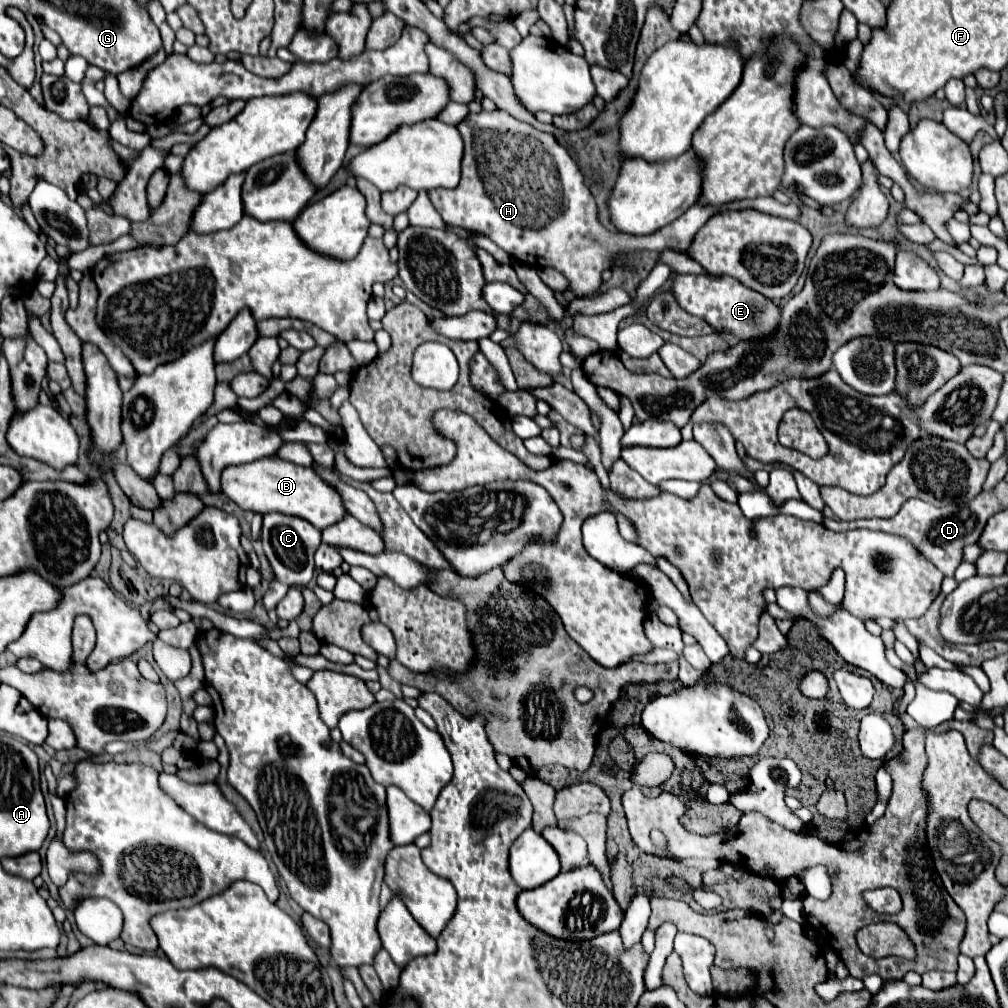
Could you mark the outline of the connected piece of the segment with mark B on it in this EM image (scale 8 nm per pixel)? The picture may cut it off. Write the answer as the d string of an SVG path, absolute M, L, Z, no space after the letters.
M278 456L270 458L260 458L250 464L240 464L240 466L226 466L222 470L222 488L224 494L236 502L244 510L260 512L260 514L270 514L270 512L280 512L288 516L298 516L318 530L324 530L326 526L336 524L344 516L342 500L340 494L322 482L312 468L304 468L286 460L280 460Z

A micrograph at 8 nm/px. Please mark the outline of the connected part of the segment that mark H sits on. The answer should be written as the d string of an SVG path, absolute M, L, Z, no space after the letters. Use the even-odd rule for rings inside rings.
M482 110L480 114L470 114L464 122L458 124L458 130L466 146L462 158L462 180L452 190L428 190L428 198L436 212L446 224L460 226L464 230L490 238L522 264L560 270L570 280L572 292L578 296L600 288L602 272L610 268L612 256L640 250L672 250L686 254L688 246L692 244L692 236L696 236L700 226L704 226L704 222L718 212L754 208L790 220L796 220L800 214L796 204L780 204L770 196L722 206L696 202L678 220L652 236L618 234L602 228L598 222L598 208L588 186L584 184L584 176L554 136L534 130L504 110Z

